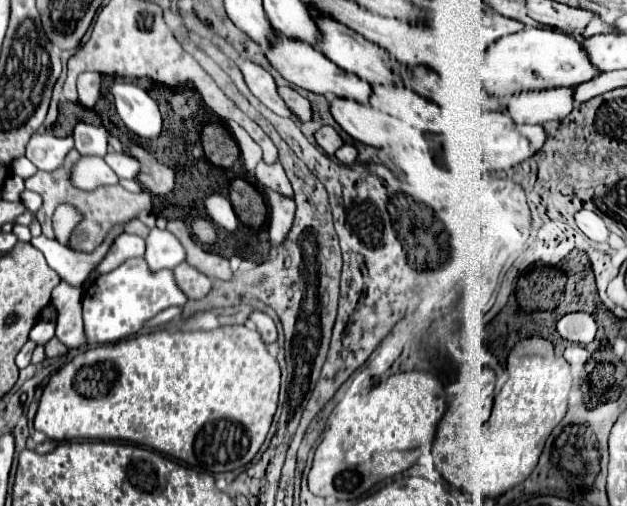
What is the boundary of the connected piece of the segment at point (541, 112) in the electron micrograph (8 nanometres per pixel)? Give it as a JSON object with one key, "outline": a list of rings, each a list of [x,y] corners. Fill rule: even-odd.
{"outline":[[[557,87],[545,91],[521,91],[505,99],[507,113],[517,123],[547,123],[553,119],[565,119],[575,109],[575,87]]]}

